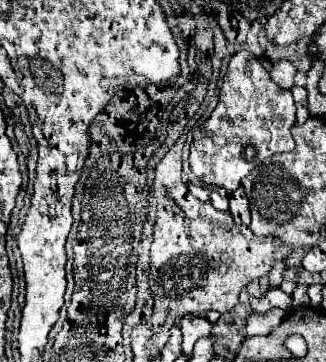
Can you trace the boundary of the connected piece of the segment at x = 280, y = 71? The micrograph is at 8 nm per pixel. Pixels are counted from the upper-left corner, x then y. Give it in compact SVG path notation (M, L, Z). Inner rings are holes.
M278 61L278 63L270 63L268 65L268 73L270 77L282 87L282 89L290 89L294 85L294 75L296 75L296 67L288 61Z

